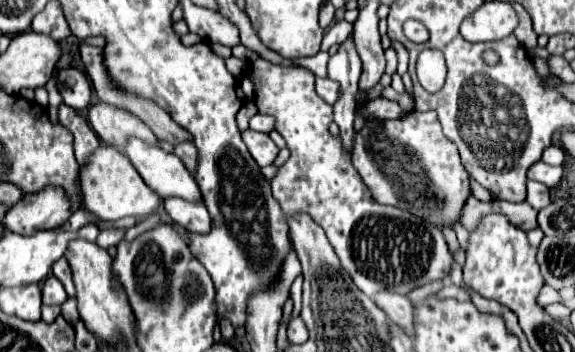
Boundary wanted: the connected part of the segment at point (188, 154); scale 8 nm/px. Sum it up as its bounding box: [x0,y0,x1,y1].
[174,142,196,172]

